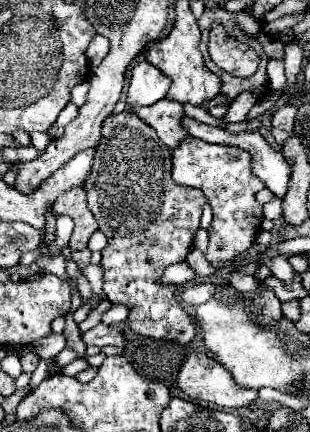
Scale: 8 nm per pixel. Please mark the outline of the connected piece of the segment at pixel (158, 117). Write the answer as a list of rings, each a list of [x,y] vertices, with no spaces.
[[[162,98],[160,102],[156,102],[152,106],[132,106],[130,110],[138,118],[142,118],[148,126],[152,126],[156,130],[158,138],[168,148],[178,146],[178,142],[188,136],[188,134],[184,134],[184,128],[180,126],[180,118],[184,116],[180,102]]]

